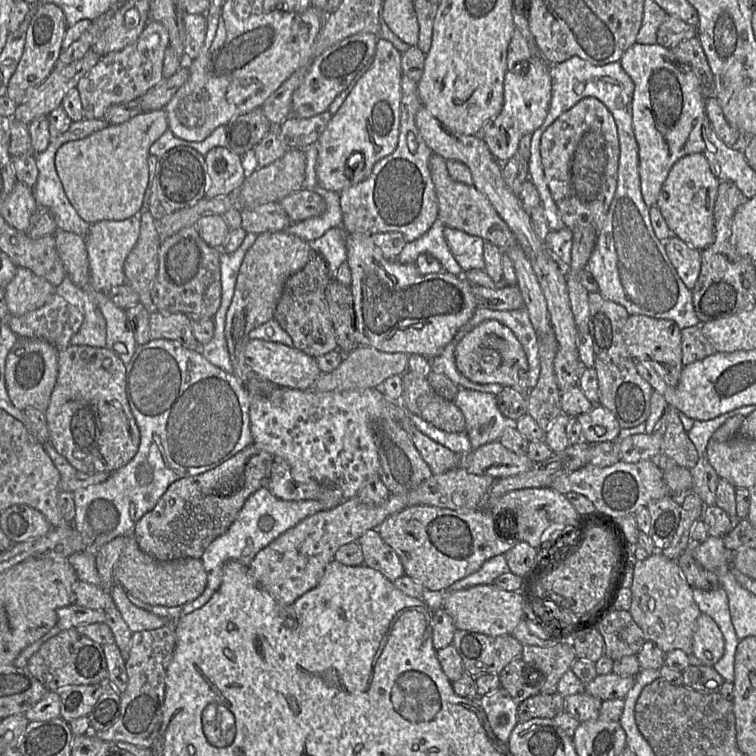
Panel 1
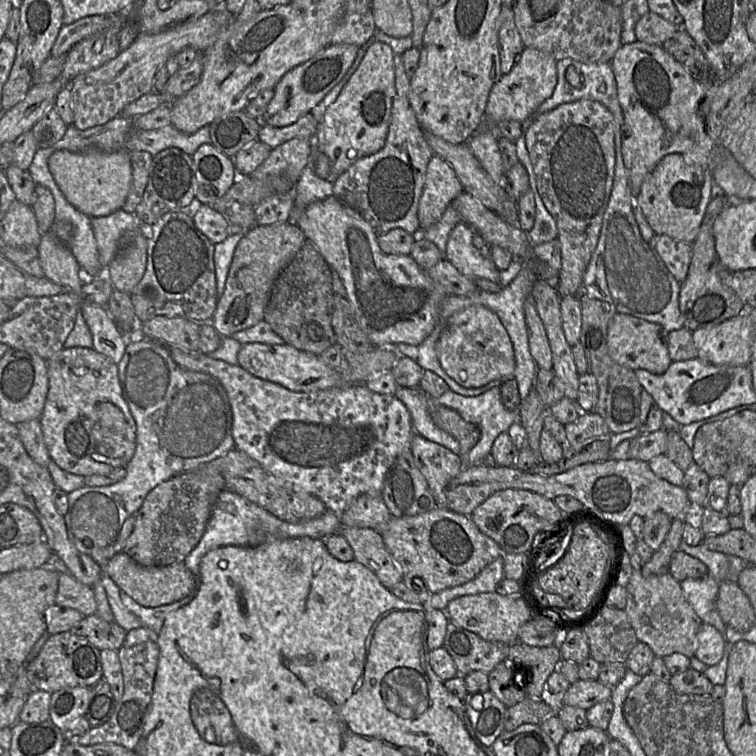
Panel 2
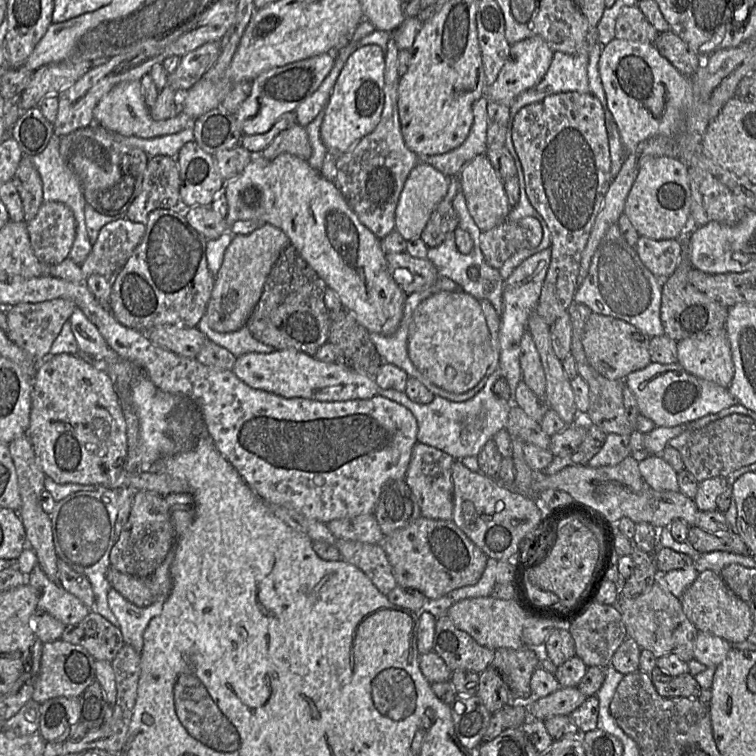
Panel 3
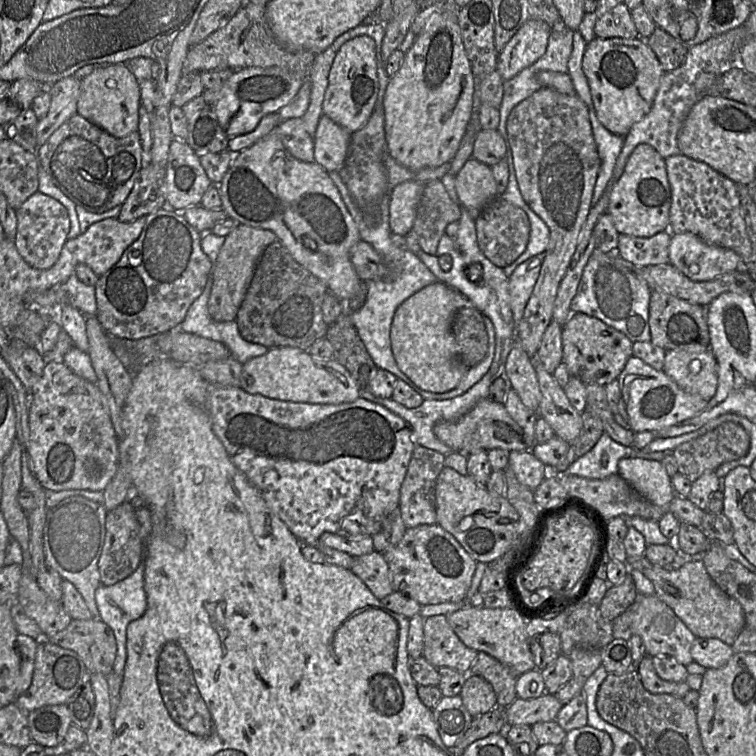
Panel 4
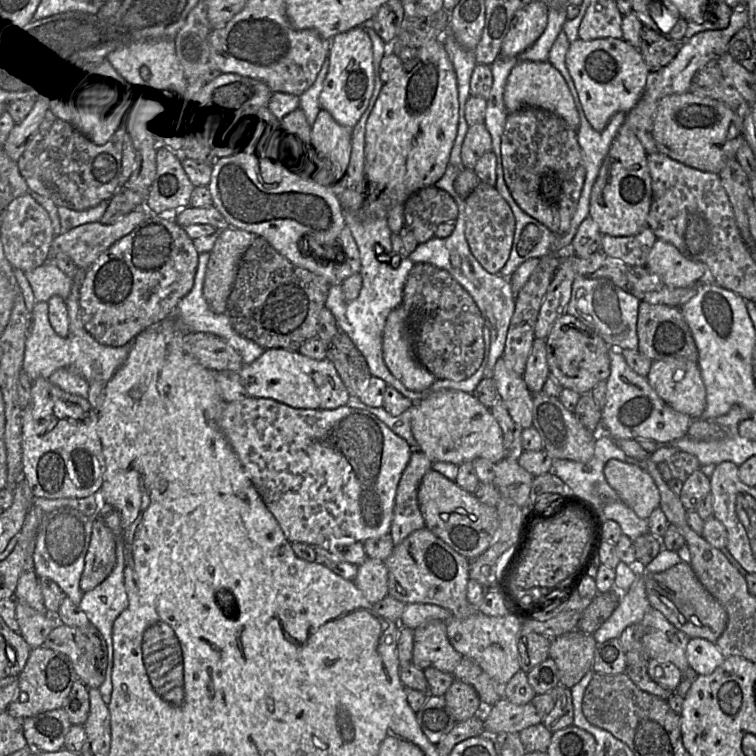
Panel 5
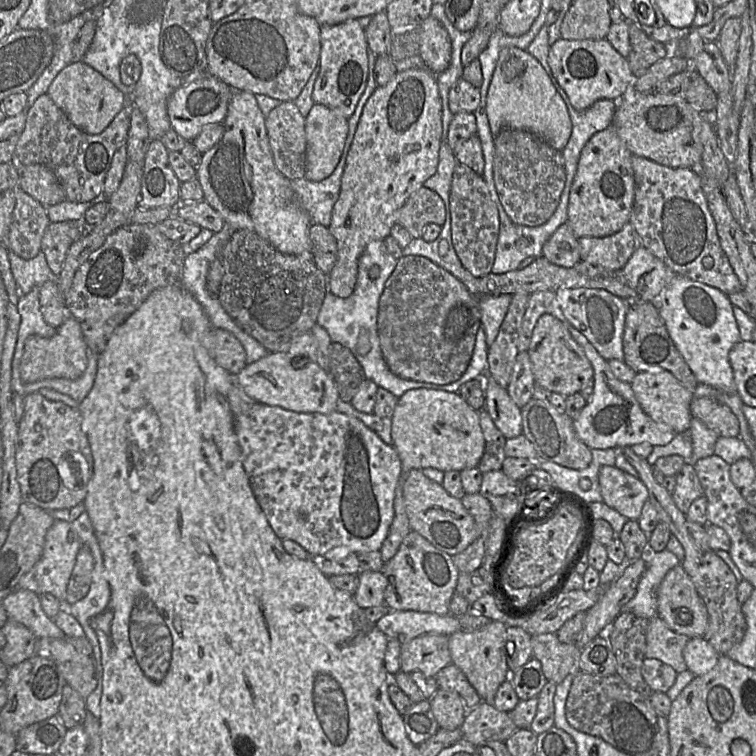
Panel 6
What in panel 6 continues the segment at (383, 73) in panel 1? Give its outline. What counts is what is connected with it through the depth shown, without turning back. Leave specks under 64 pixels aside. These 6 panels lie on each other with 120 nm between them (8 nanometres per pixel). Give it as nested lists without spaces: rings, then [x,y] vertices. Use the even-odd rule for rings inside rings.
[[[349,19],[336,25],[321,25],[320,39],[320,70],[312,93],[313,102],[322,104],[348,119],[354,113],[367,86],[368,45],[365,29],[357,19]]]

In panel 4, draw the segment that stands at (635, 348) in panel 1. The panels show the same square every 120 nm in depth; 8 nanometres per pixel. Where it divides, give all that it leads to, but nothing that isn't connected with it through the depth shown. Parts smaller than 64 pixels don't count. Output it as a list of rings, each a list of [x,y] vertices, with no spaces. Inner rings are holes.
[[[572,313],[562,325],[562,363],[571,377],[578,378],[584,384],[605,386],[617,380],[632,357],[632,346],[633,342],[623,333],[582,313]]]

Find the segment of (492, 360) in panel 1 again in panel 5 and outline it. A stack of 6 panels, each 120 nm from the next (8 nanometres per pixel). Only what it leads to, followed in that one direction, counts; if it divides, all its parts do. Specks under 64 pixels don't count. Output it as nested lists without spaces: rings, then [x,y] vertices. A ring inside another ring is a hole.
[[[401,304],[387,317],[382,351],[389,371],[408,389],[421,392],[437,380],[415,356],[408,311]]]

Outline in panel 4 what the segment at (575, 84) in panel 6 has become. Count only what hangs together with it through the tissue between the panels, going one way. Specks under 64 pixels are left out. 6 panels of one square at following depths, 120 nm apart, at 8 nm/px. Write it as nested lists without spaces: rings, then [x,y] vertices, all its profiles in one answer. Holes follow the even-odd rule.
[[[595,38],[586,46],[582,69],[599,122],[621,137],[625,137],[631,127],[650,111],[665,74],[656,54],[641,38]]]

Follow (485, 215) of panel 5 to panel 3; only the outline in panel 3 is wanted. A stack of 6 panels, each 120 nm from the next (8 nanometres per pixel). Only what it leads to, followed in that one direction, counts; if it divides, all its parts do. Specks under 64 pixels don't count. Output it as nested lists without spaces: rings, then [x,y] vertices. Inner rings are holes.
[[[524,217],[506,220],[491,230],[483,231],[480,247],[486,262],[500,270],[516,252],[538,246],[543,238],[543,229],[538,219]]]

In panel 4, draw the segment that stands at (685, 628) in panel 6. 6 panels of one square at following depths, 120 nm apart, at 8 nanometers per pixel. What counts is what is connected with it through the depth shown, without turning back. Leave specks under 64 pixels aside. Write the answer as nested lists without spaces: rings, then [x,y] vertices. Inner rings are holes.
[[[629,557],[625,563],[653,583],[655,596],[674,611],[696,638],[716,638],[731,646],[742,631],[742,606],[714,583],[702,561],[689,561],[677,569],[660,567],[645,557]]]

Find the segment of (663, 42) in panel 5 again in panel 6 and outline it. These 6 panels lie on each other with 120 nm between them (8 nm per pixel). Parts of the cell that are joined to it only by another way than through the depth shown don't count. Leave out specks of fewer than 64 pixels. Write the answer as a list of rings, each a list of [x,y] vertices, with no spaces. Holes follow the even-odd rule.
[[[633,23],[629,24],[631,51],[627,57],[635,77],[643,75],[654,63],[669,55],[668,47],[646,35]]]

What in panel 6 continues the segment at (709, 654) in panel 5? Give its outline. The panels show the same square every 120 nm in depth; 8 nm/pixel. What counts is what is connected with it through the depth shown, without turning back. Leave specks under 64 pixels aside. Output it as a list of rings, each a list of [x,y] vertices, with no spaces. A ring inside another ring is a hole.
[[[703,637],[689,638],[684,649],[683,658],[687,670],[695,676],[701,676],[712,670],[720,655]]]

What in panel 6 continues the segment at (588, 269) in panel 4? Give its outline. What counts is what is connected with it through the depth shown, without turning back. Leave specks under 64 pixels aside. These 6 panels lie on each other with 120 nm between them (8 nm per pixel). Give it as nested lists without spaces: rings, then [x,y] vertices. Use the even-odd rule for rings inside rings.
[[[564,288],[556,291],[556,311],[551,313],[560,320],[567,320],[587,341],[597,350],[605,360],[623,360],[623,333],[627,311],[630,307],[625,300],[606,290],[595,288]]]

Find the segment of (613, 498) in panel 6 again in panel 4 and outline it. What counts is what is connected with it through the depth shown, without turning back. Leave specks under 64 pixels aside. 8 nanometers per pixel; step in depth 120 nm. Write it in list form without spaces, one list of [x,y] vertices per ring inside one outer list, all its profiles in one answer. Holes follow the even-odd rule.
[[[624,458],[618,462],[617,473],[657,506],[665,506],[676,497],[671,477],[660,461]]]

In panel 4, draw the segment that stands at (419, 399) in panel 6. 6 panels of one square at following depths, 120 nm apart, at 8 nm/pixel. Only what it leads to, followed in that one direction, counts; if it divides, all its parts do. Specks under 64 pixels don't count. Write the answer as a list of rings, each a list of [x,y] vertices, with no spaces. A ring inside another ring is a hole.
[[[487,399],[479,401],[468,413],[455,421],[438,422],[433,432],[453,452],[467,456],[481,450],[531,451],[533,447],[526,443],[523,429],[511,418],[504,405]]]

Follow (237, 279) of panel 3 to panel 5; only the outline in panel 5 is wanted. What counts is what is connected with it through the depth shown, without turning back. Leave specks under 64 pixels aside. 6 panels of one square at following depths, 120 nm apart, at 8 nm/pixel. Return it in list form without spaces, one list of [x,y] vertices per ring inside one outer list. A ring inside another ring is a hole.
[[[228,226],[218,233],[210,252],[203,295],[216,314],[226,314],[227,300],[232,291],[242,255],[257,236],[245,230]]]

